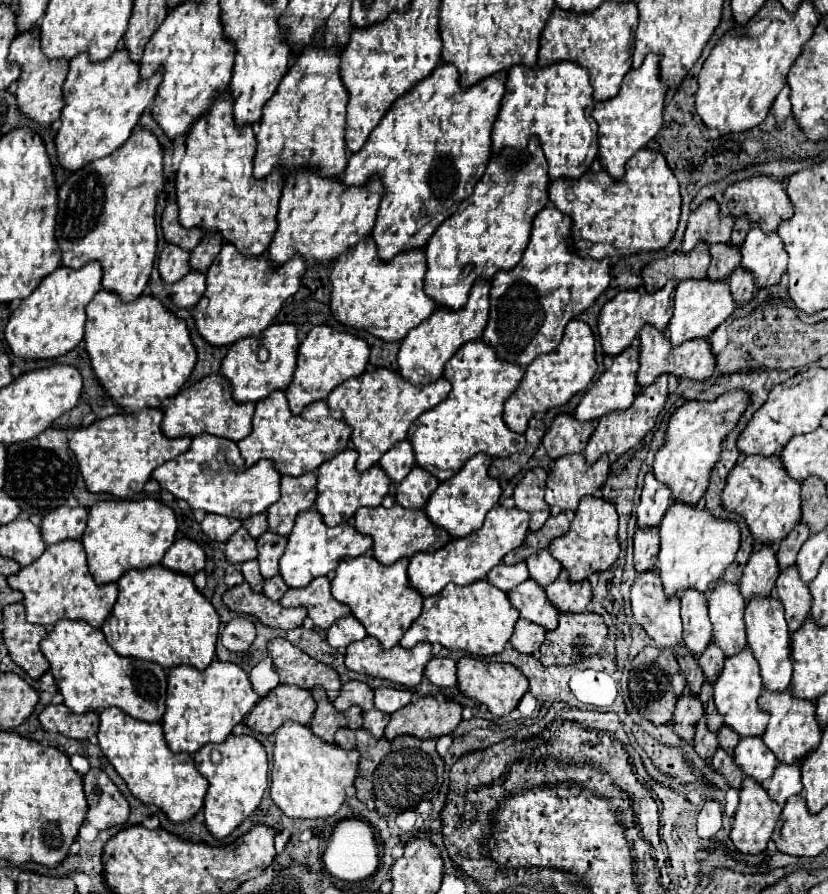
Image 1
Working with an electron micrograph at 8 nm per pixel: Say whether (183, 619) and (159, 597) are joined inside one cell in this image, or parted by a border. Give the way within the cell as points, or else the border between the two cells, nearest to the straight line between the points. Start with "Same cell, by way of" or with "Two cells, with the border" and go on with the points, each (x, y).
Same cell, by way of (174, 607)

